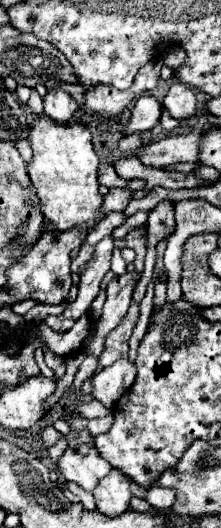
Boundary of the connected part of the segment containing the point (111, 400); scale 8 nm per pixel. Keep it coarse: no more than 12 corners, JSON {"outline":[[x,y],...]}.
{"outline":[[122,356],[92,378],[92,396],[112,410],[134,384],[136,364]]}

